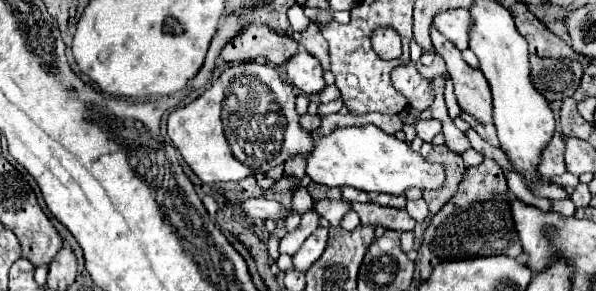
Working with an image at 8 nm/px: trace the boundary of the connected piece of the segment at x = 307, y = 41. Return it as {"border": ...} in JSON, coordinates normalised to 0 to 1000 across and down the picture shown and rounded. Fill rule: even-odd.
{"border":[[[522,76],[522,89],[505,117],[505,137],[502,137],[502,151],[522,186],[522,192],[529,192],[535,213],[539,213],[539,227],[542,227],[542,241],[552,241],[555,234],[555,213],[552,213],[552,165],[549,165],[549,144],[545,144],[545,131],[539,124],[539,110],[535,110],[535,96]]]}

